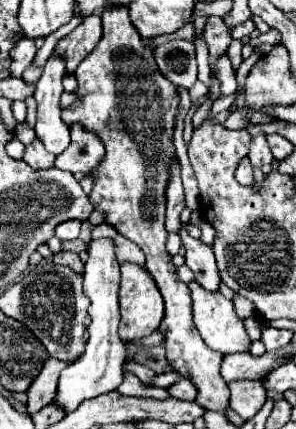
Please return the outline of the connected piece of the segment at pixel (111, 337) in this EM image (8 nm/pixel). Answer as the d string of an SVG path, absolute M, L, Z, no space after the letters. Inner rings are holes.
M97 238L89 244L89 258L85 262L85 282L83 290L89 296L89 340L85 346L85 354L79 358L79 362L73 362L67 366L59 376L59 386L53 404L57 404L63 412L75 412L83 400L97 398L105 392L117 390L123 382L123 364L129 360L127 344L121 342L117 328L119 328L119 302L117 302L117 290L119 290L119 262L115 260L113 252L113 240L111 238Z

